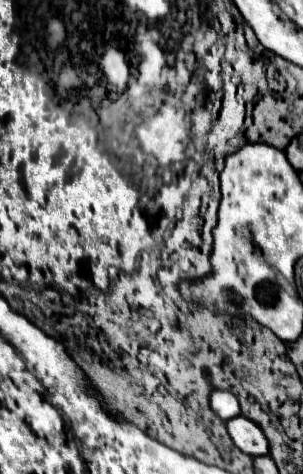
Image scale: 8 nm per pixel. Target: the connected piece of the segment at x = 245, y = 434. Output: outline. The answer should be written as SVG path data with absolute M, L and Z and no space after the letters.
M238 416L238 418L228 420L226 426L228 426L228 434L238 450L242 450L244 454L250 454L250 456L268 454L268 440L252 420Z

